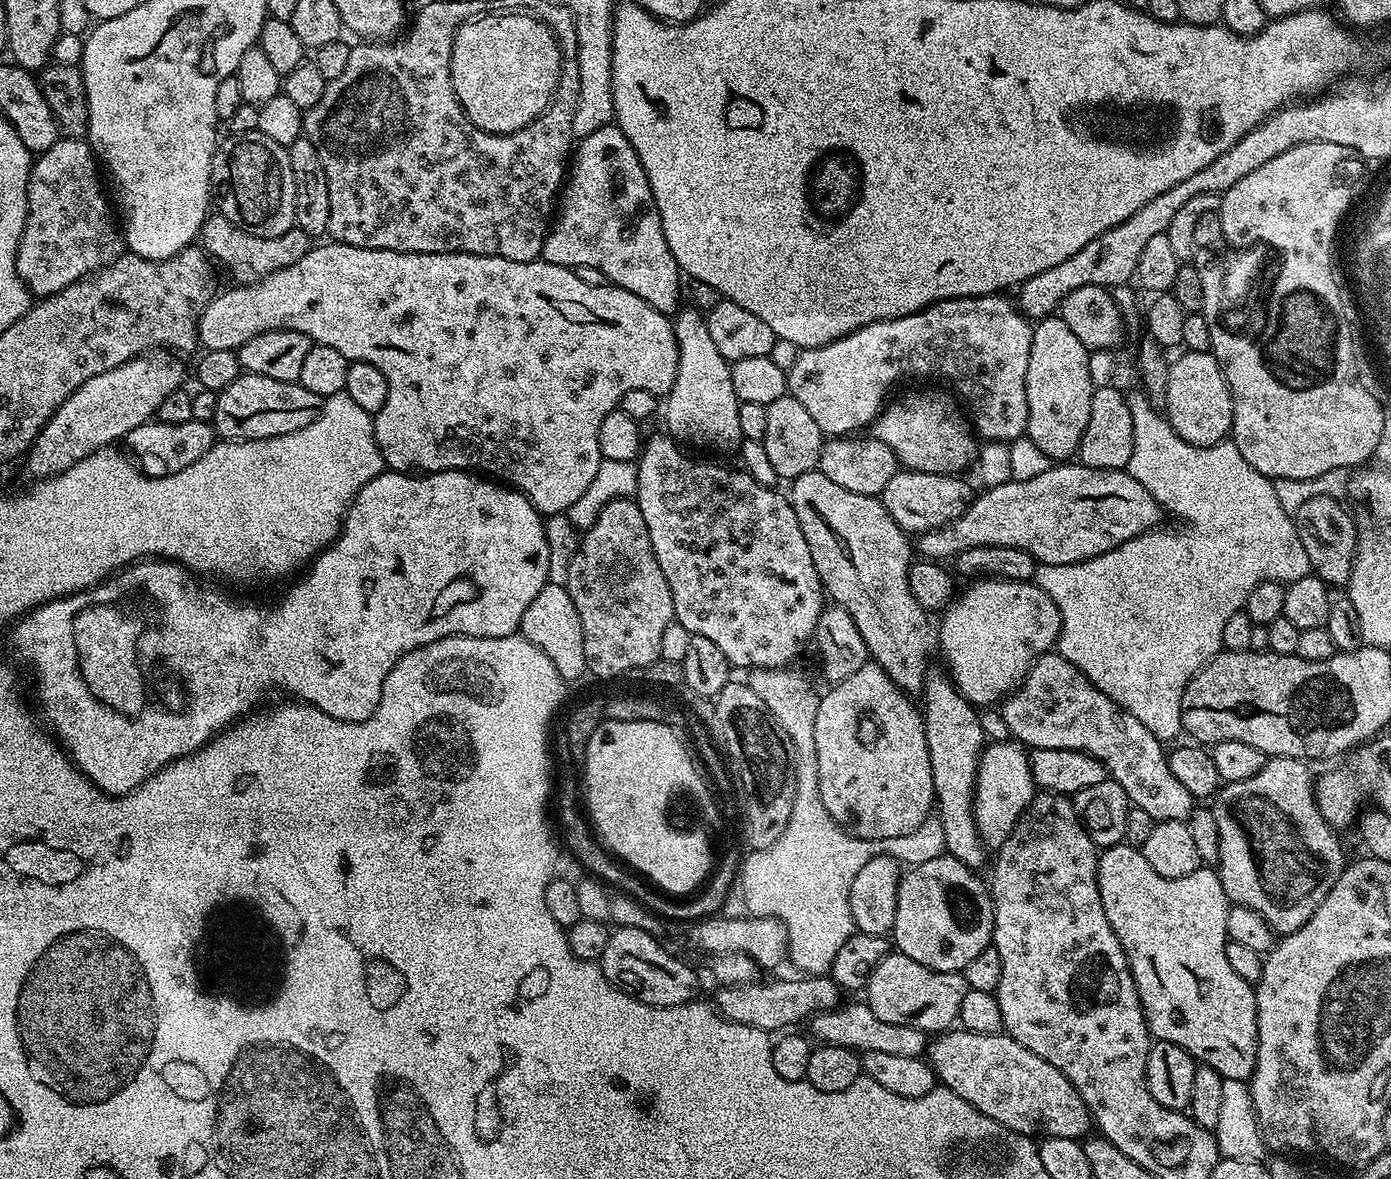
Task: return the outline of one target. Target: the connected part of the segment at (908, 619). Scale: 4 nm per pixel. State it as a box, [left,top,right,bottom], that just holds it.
[789,469,930,696]

